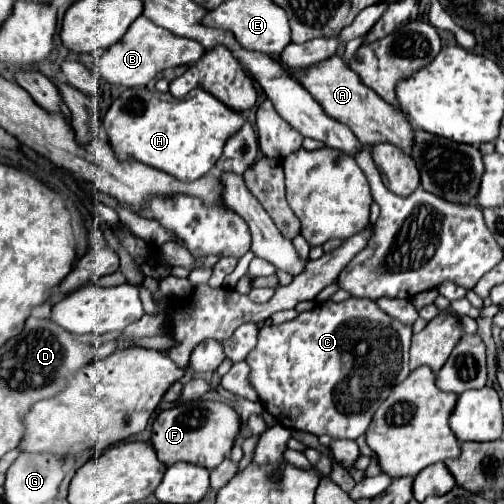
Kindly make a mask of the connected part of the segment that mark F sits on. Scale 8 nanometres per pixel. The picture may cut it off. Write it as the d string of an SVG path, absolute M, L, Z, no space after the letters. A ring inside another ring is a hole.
M216 400L180 402L178 406L162 410L156 416L152 424L150 444L154 446L158 460L164 462L166 466L172 466L182 460L214 470L232 450L234 436L238 434L238 430L240 430L240 416L226 402L216 402Z

